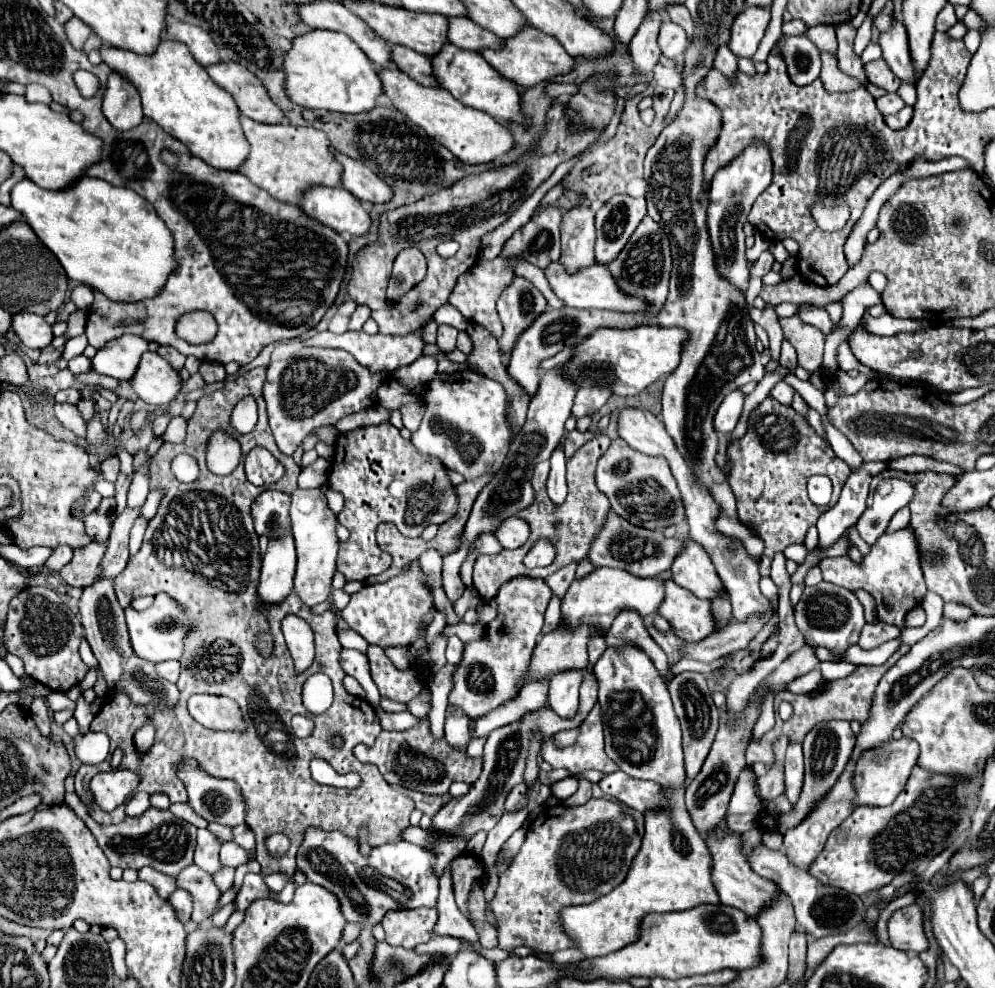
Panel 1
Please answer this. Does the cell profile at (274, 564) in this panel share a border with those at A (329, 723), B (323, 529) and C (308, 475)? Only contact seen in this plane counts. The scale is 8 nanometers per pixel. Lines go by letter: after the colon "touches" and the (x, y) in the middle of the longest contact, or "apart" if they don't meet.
A: touches (256, 590)
B: touches (295, 559)
C: apart

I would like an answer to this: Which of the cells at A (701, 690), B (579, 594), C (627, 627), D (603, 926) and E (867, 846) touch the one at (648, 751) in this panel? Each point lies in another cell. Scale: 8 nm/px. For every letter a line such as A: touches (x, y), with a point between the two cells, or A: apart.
A: touches (680, 729)
B: touches (599, 657)
C: touches (646, 655)
D: touches (674, 787)
E: apart

